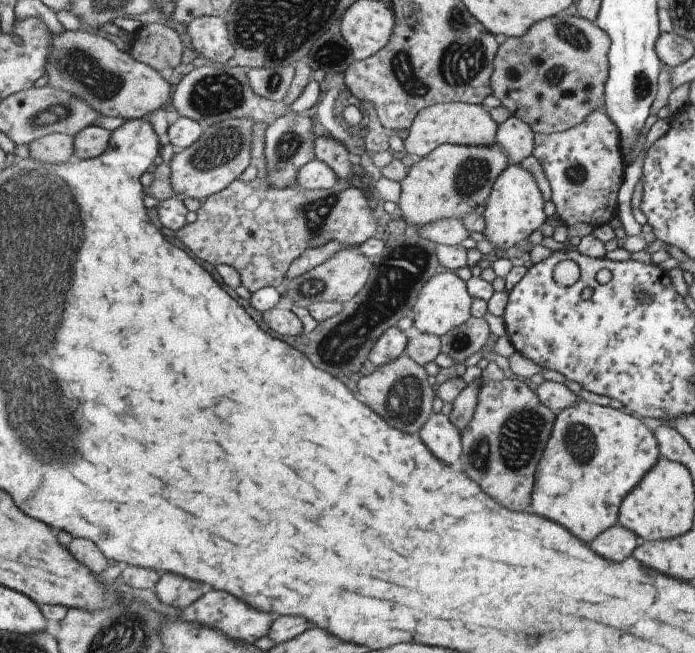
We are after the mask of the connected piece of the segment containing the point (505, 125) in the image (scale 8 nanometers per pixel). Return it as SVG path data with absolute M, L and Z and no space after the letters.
M511 116L496 126L495 141L507 160L517 165L532 154L534 134L527 124Z

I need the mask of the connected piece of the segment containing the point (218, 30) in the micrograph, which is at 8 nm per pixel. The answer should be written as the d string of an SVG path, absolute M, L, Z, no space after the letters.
M202 15L192 19L186 26L186 32L191 47L207 59L208 64L227 62L232 56L227 26L221 16Z

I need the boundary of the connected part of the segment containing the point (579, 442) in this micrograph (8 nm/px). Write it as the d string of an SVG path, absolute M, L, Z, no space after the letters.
M584 401L555 415L551 435L542 454L530 493L531 510L533 514L567 528L583 542L591 542L593 538L601 535L601 532L617 524L622 499L632 492L660 458L658 442L637 417L624 409L615 410Z

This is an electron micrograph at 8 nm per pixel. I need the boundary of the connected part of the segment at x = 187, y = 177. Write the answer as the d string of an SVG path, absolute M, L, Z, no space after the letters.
M224 119L208 125L198 140L179 154L174 154L168 163L169 179L179 200L189 197L202 201L240 177L249 165L252 124L248 119Z

